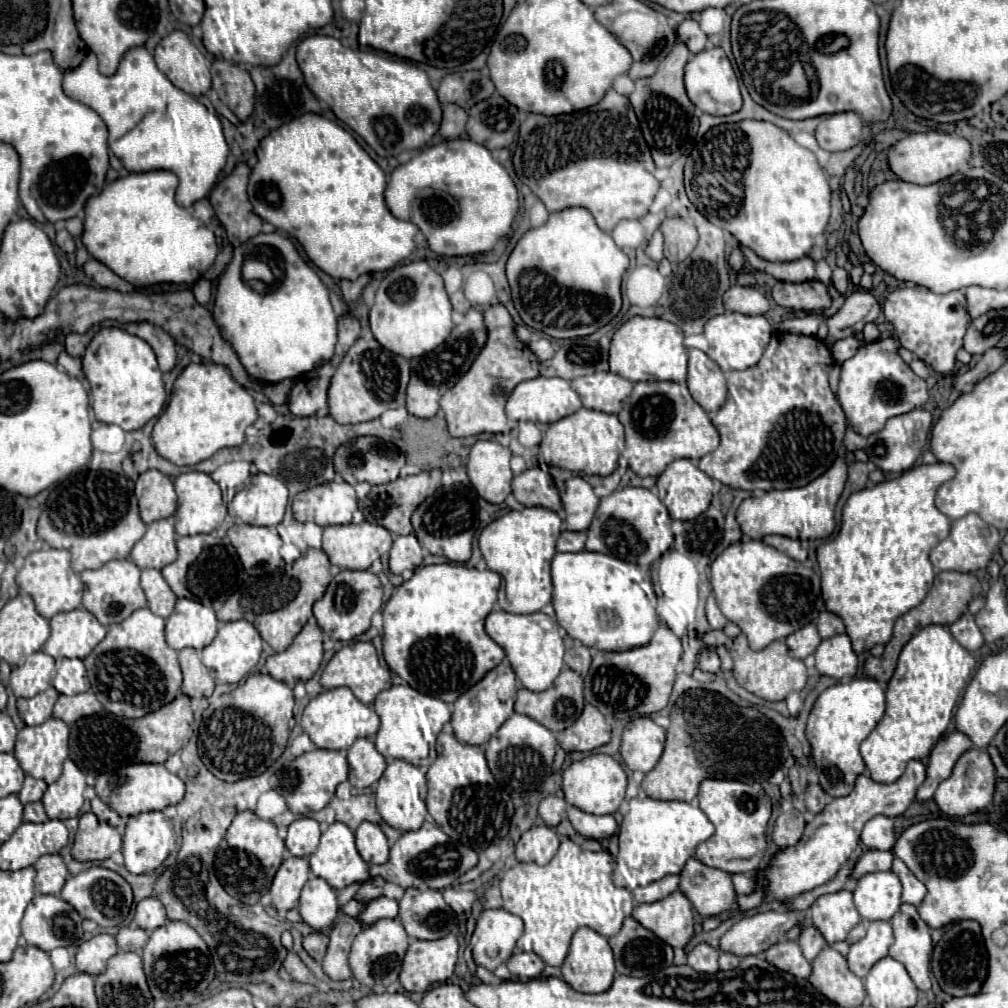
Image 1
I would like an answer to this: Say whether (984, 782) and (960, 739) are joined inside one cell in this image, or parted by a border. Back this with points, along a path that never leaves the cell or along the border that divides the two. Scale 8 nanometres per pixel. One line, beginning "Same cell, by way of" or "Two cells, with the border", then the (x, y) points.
Two cells, with the border (932, 800), (940, 782), (950, 778), (952, 775), (954, 766), (956, 766), (960, 756), (973, 747)

